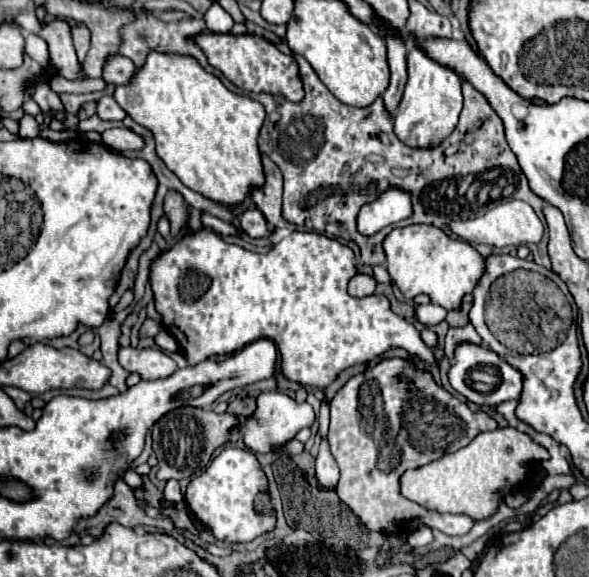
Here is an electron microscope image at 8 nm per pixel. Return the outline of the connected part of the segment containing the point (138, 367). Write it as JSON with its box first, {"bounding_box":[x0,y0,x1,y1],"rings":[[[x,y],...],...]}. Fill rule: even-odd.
{"bounding_box":[119,347,177,379],"rings":[[[123,347],[119,349],[119,363],[131,373],[139,373],[141,379],[161,379],[177,371],[177,363],[157,347]]]}

